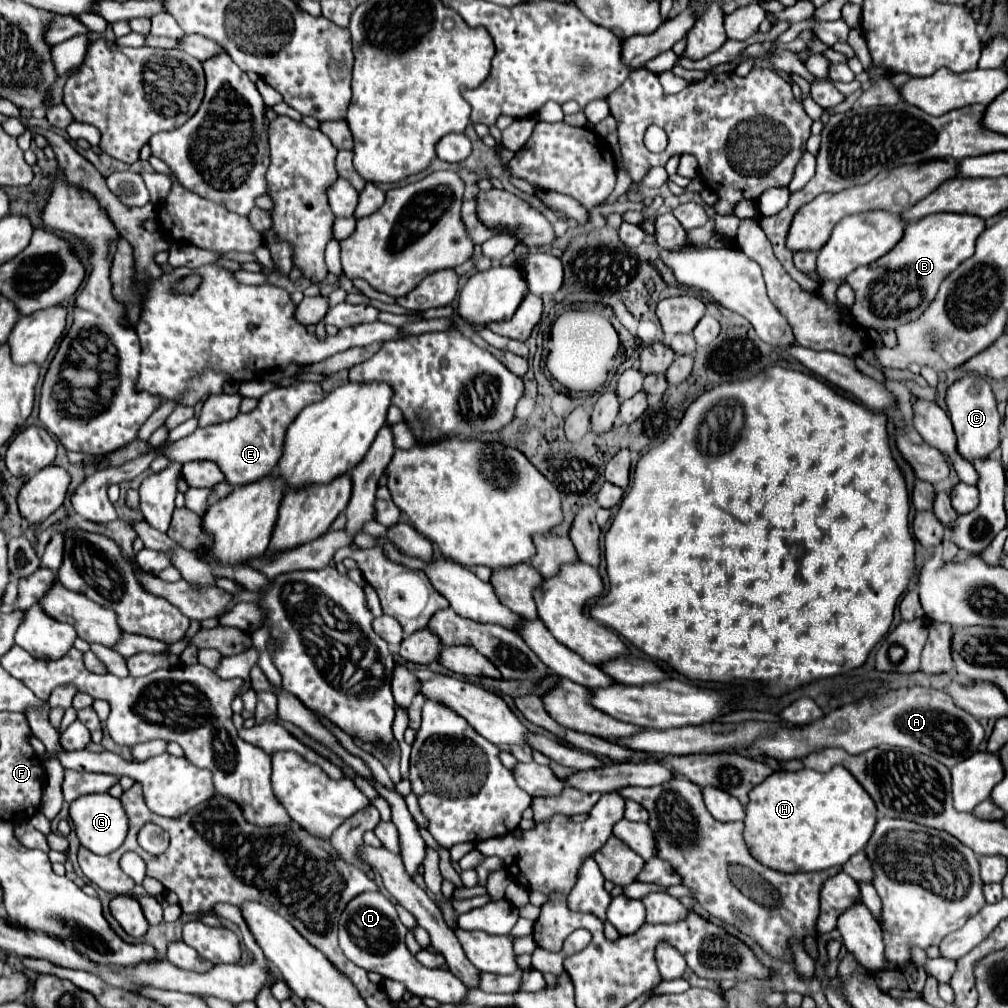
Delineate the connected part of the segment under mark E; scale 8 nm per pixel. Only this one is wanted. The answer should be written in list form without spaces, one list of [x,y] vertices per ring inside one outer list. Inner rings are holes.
[[[293,382],[285,388],[273,388],[261,396],[257,408],[249,414],[237,414],[233,420],[213,424],[207,428],[197,428],[193,434],[167,446],[165,454],[171,462],[191,462],[191,460],[211,460],[225,474],[225,482],[231,486],[243,486],[255,482],[263,476],[275,472],[275,466],[283,454],[287,426],[299,416],[299,412],[323,400],[323,390],[315,382]]]

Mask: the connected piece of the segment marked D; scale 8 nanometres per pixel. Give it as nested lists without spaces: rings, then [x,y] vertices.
[[[361,892],[341,912],[339,918],[339,948],[357,966],[367,972],[377,972],[383,978],[403,982],[415,996],[429,996],[441,1004],[457,1004],[465,998],[467,988],[463,982],[447,970],[429,970],[415,960],[405,946],[407,928],[397,918],[395,906],[383,892]]]

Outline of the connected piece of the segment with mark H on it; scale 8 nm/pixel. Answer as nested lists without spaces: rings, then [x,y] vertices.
[[[833,768],[829,774],[821,774],[815,770],[799,770],[799,772],[773,772],[761,786],[755,786],[749,792],[749,804],[745,806],[745,844],[755,860],[763,866],[795,874],[795,872],[817,872],[827,870],[831,866],[845,864],[853,854],[861,852],[871,838],[873,826],[877,822],[875,802],[869,798],[865,788],[845,770]]]

